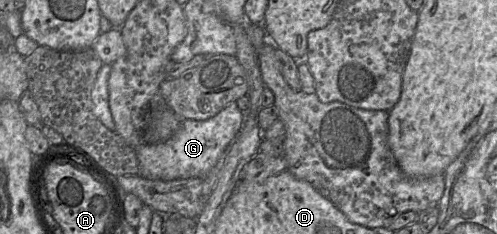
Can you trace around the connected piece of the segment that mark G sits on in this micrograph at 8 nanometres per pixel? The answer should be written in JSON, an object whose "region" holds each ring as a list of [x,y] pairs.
{"region":[[[236,101],[230,102],[217,115],[206,120],[182,120],[177,132],[166,142],[149,144],[142,143],[135,148],[139,176],[149,180],[172,181],[176,179],[204,178],[215,166],[221,154],[240,131],[245,113],[237,106]]]}

